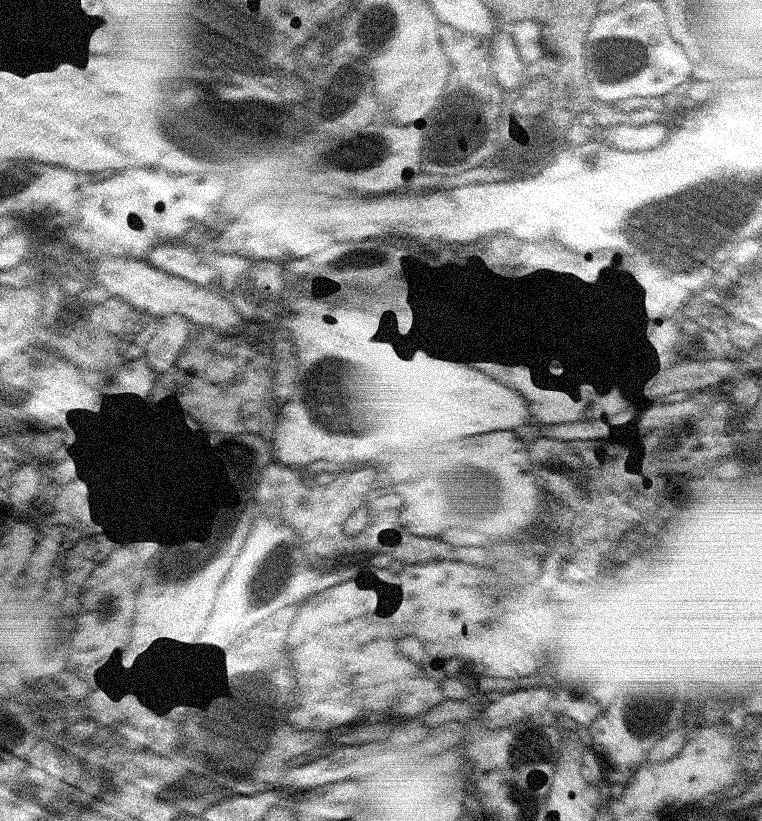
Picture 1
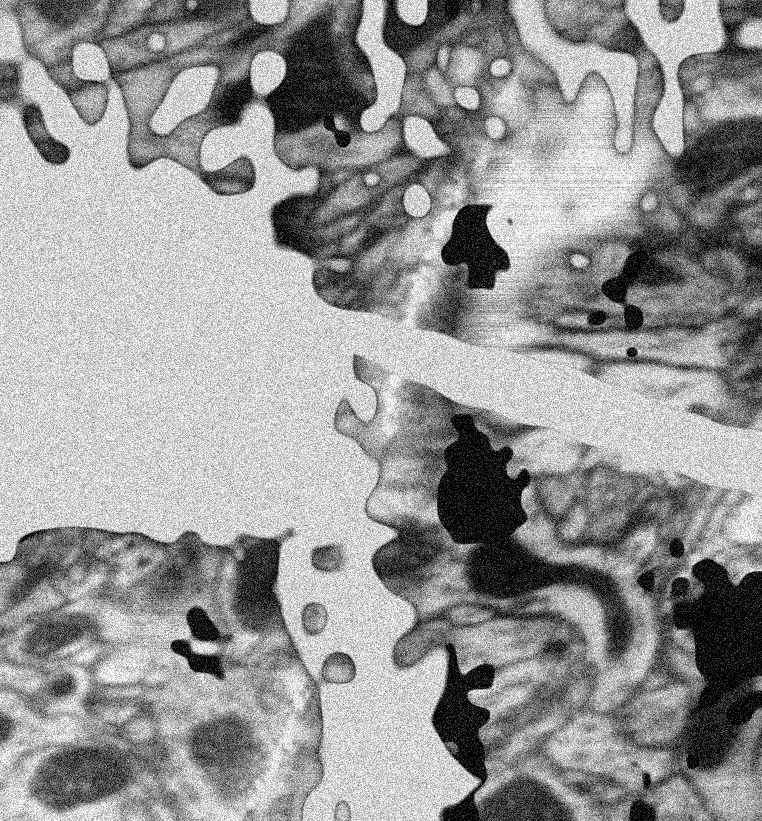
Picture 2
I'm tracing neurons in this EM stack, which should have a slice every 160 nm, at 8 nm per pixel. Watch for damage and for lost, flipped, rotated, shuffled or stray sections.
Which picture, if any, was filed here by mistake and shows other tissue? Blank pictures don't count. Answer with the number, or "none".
none

